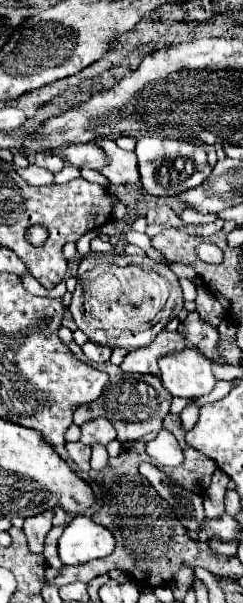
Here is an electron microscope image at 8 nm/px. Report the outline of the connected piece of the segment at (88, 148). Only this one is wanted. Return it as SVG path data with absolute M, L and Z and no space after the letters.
M94 142L66 146L66 150L62 150L62 154L64 154L64 158L66 158L68 164L72 164L72 166L76 166L80 170L82 168L100 170L100 168L104 168L108 164L108 156Z

